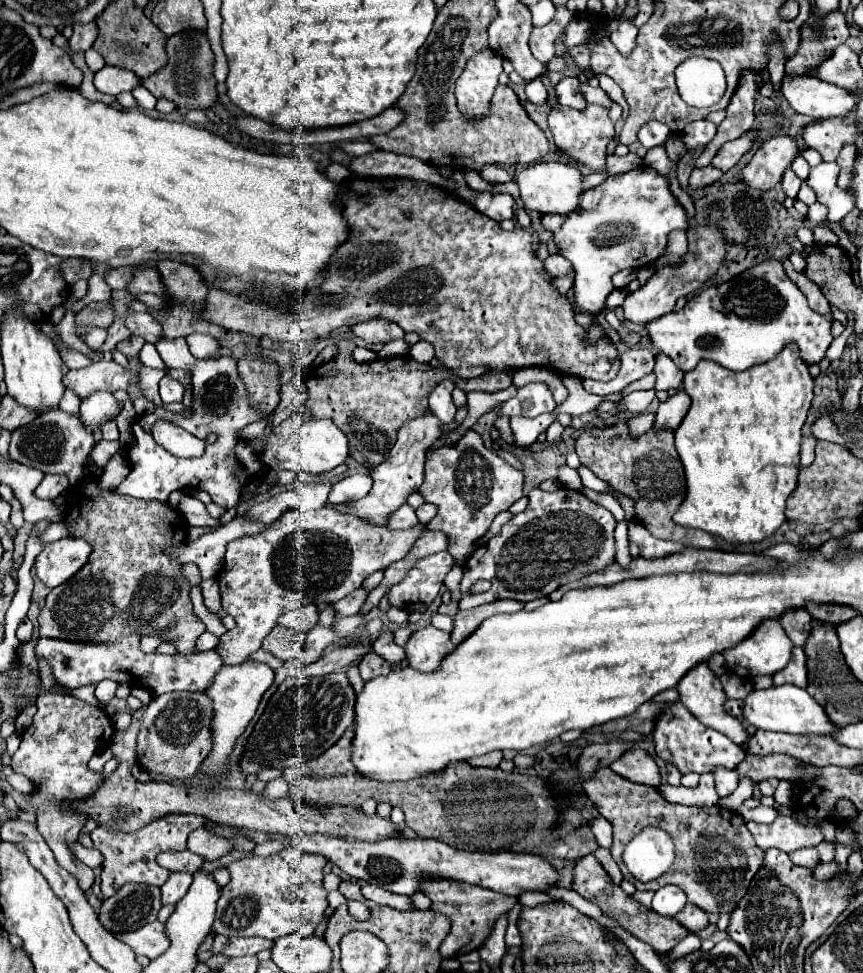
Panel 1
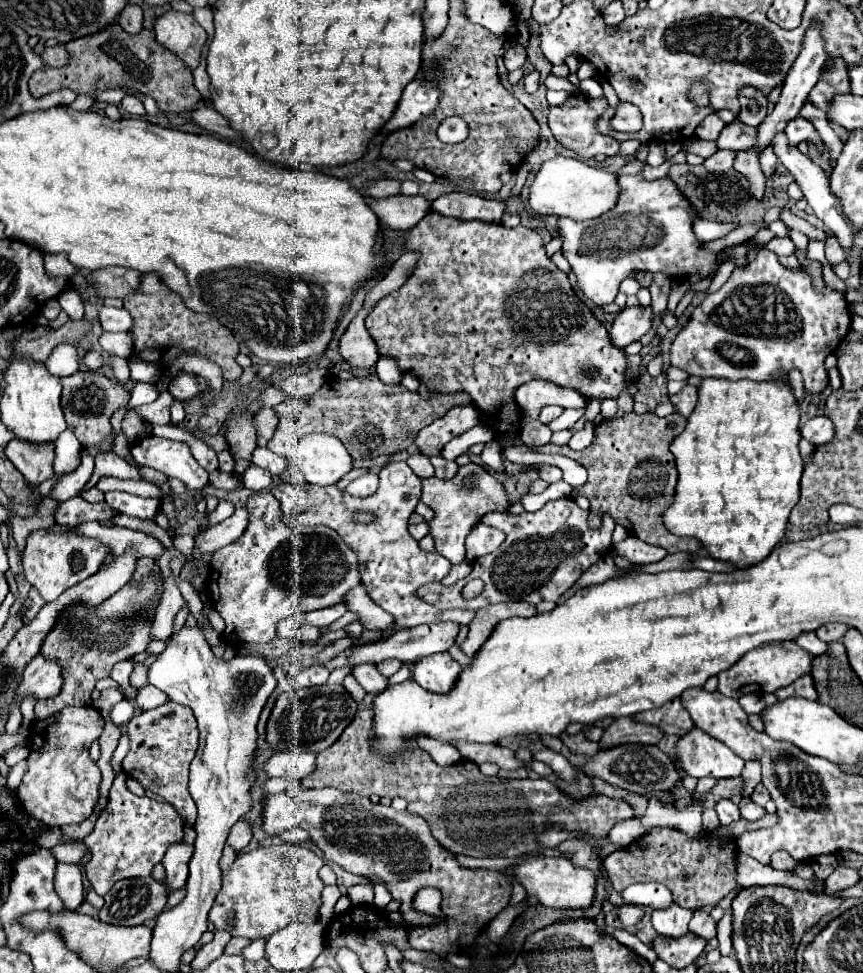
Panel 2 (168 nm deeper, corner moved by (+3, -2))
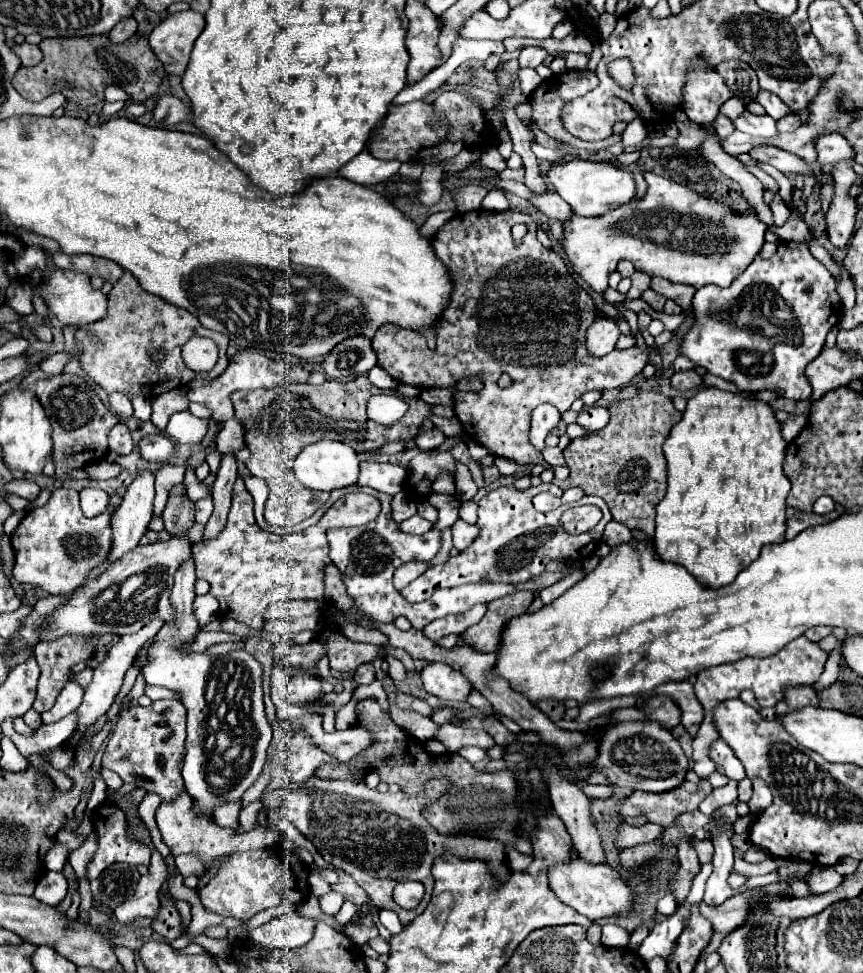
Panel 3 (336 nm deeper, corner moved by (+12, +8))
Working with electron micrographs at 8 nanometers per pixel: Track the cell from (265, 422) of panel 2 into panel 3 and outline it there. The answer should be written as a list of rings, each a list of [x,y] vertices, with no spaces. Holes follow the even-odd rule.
[[[234,416],[234,418],[230,418],[224,426],[222,426],[222,430],[220,430],[220,434],[218,434],[218,438],[216,438],[216,448],[218,448],[218,452],[220,454],[226,454],[226,452],[238,452],[240,448],[244,448],[246,444],[244,444],[244,426],[242,426],[242,422]]]

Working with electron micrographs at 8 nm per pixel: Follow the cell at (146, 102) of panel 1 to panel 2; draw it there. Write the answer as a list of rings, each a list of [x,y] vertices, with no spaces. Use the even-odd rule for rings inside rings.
[[[127,96],[127,98],[121,102],[121,108],[123,108],[127,114],[131,114],[131,116],[143,116],[143,114],[145,114],[143,104],[141,104],[137,98],[133,98],[133,96]]]

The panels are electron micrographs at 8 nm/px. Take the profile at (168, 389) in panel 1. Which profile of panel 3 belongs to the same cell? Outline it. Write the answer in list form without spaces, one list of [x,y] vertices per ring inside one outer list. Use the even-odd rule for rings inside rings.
[[[184,410],[184,412],[172,414],[166,426],[166,434],[176,442],[198,444],[206,434],[206,426],[208,426],[208,420],[196,418],[190,410]]]

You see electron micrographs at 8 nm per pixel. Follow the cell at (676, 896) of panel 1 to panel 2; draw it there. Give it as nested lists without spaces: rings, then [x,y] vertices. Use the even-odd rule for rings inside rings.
[[[677,904],[669,906],[667,910],[653,910],[653,928],[659,936],[667,938],[679,938],[689,932],[687,924],[693,916],[693,910],[681,908]]]

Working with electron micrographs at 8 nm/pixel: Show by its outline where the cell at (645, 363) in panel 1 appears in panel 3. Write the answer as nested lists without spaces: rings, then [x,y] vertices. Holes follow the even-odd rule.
[[[592,406],[592,408],[584,408],[576,420],[580,426],[584,426],[586,430],[598,432],[608,424],[608,408],[606,406]]]

